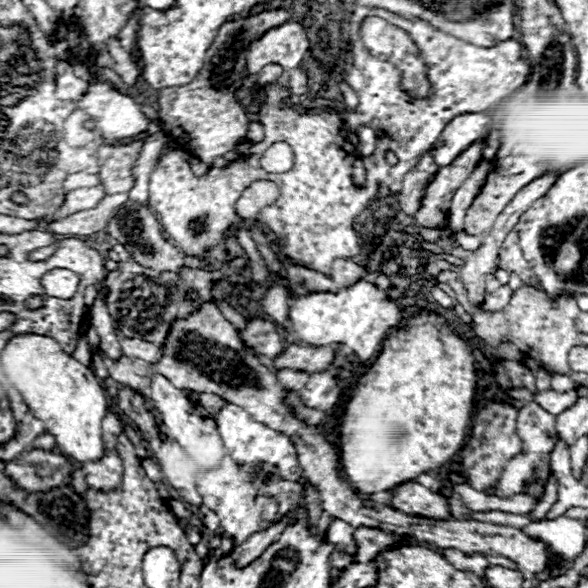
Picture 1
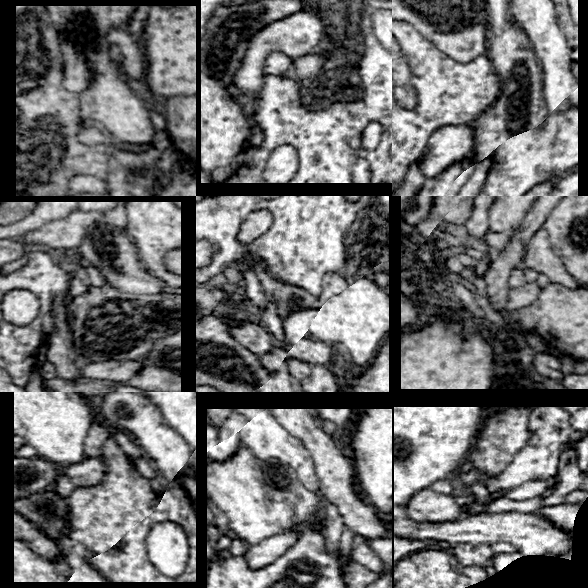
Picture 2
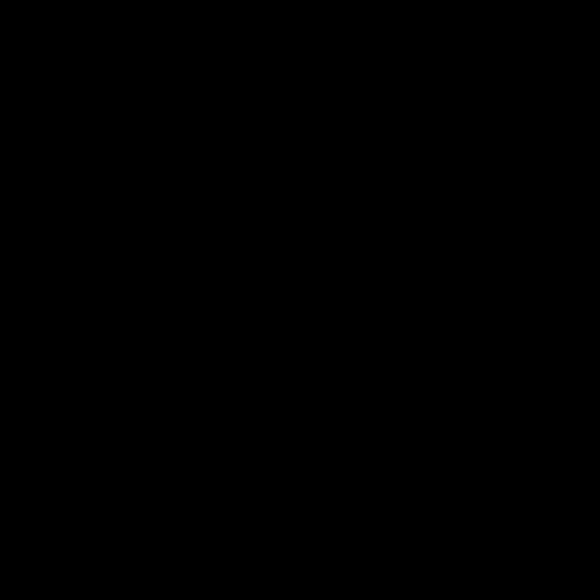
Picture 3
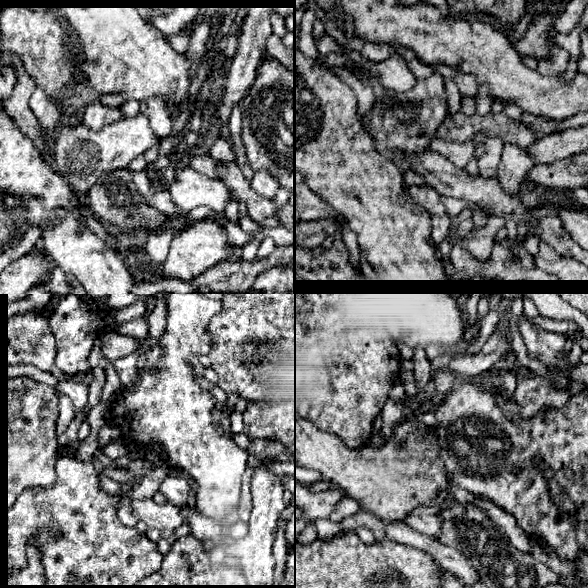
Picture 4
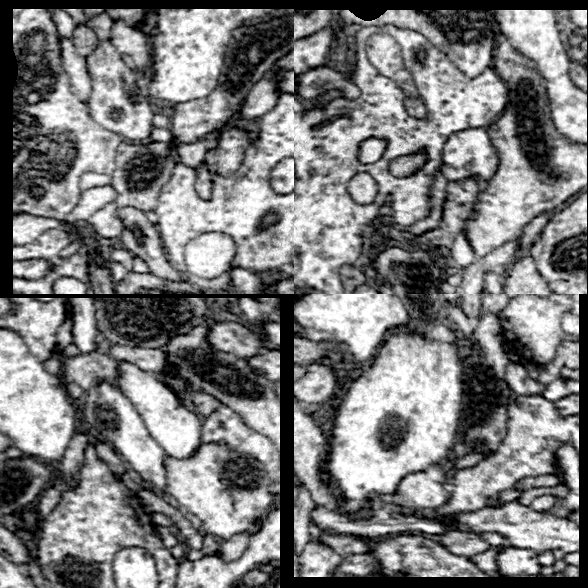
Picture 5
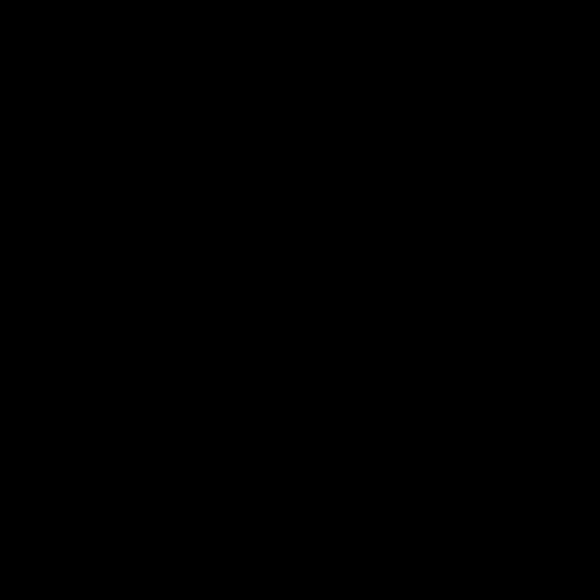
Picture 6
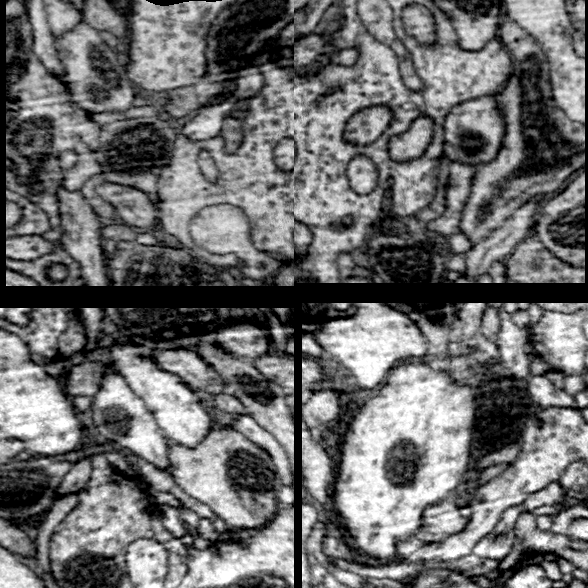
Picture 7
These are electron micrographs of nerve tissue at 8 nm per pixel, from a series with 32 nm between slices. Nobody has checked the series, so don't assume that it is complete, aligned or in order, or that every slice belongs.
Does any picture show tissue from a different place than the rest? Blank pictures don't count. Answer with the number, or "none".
4

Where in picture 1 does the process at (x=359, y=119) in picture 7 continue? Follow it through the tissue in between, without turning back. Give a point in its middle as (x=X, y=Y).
(x=367, y=137)

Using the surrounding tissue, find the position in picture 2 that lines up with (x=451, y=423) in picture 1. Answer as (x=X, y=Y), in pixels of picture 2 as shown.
(x=459, y=430)

